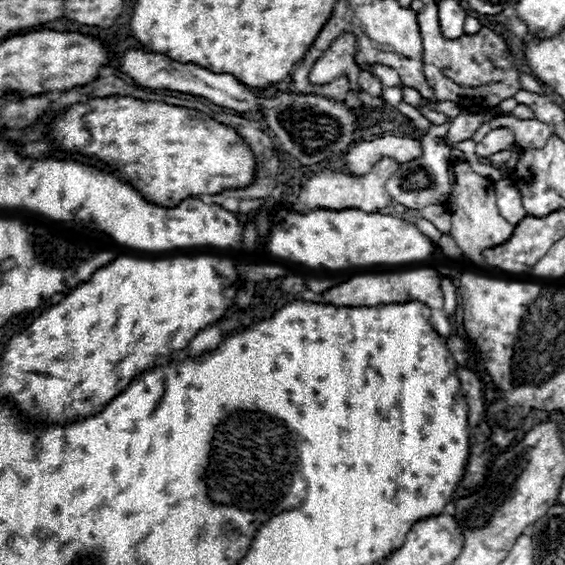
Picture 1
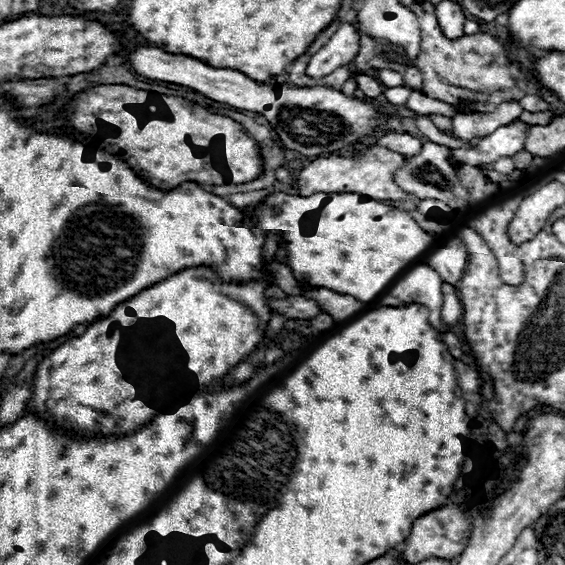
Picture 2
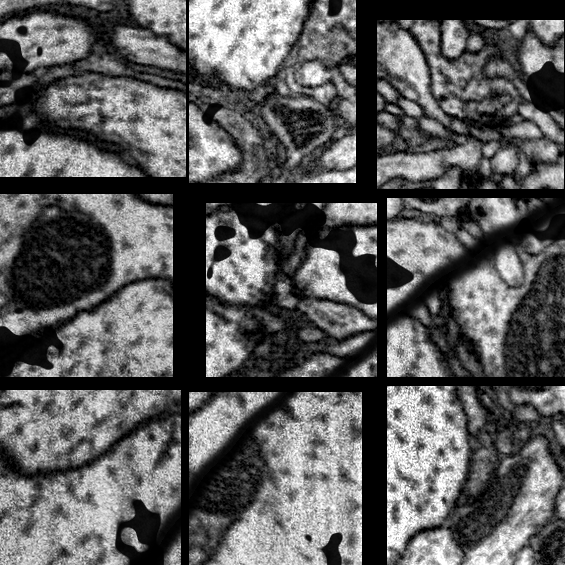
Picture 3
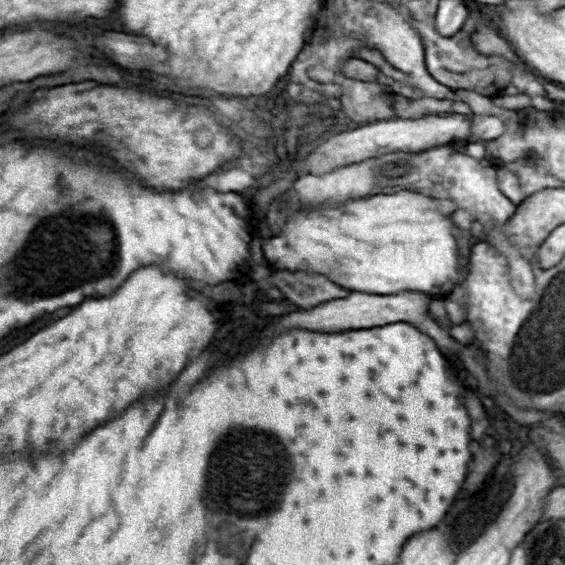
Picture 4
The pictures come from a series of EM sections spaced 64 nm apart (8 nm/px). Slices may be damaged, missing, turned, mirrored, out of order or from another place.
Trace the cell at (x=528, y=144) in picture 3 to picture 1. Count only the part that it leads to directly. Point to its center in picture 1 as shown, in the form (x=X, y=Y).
(x=527, y=133)

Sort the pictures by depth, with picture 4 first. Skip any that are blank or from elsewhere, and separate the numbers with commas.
4, 3, 1, 2

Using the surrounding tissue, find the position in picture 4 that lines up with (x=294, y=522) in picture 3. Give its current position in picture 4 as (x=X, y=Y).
(x=321, y=521)

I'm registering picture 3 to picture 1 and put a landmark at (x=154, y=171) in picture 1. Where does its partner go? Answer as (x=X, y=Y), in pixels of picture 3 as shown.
(x=162, y=149)

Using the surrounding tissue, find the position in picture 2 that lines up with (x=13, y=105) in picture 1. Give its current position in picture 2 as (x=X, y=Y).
(x=7, y=90)

